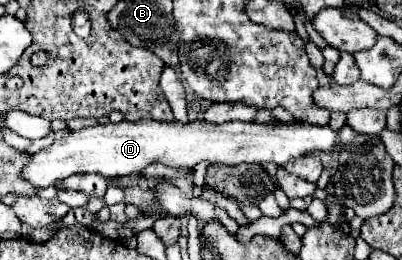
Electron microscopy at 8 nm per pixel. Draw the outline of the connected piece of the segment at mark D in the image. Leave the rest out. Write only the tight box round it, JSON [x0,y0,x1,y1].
[21,119,337,189]

